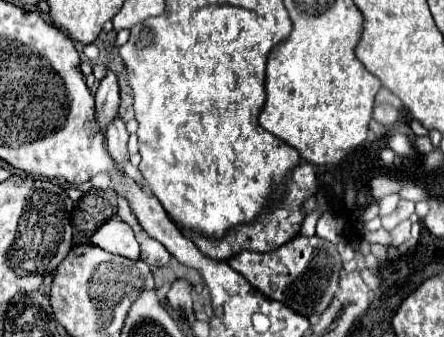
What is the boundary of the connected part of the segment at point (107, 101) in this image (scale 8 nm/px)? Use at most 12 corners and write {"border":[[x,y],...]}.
{"border":[[108,68],[96,92],[100,130],[118,114],[118,78]]}

